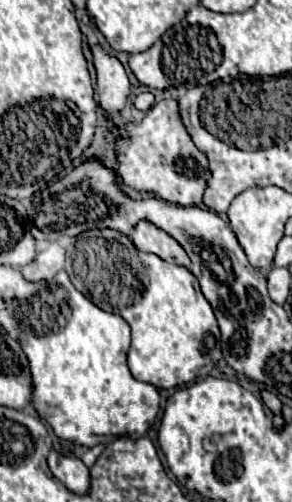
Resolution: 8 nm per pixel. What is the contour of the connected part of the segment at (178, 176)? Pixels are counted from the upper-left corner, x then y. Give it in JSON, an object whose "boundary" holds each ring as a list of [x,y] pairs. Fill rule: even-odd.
{"boundary":[[[163,99],[155,103],[147,111],[145,119],[135,125],[129,123],[125,133],[127,137],[119,139],[117,143],[119,173],[125,185],[155,193],[169,203],[203,207],[203,191],[209,181],[207,155],[191,141],[191,135],[179,117],[179,105],[175,99]]]}

